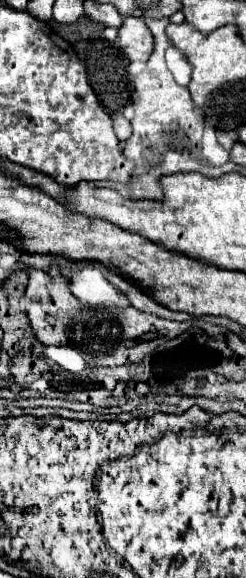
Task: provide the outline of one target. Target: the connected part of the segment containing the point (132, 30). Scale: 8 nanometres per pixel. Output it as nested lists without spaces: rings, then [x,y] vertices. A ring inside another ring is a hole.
[[[125,17],[118,29],[119,48],[131,61],[147,61],[153,51],[153,37],[141,17]]]

